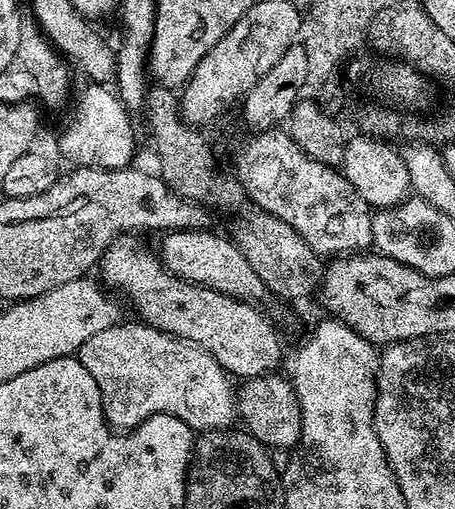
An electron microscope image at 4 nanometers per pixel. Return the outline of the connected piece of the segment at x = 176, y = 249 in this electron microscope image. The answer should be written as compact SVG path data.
M210 228L177 229L166 234L167 237L157 248L157 256L175 277L190 285L200 285L218 293L229 295L235 301L262 302L265 290L257 271L249 267L245 255L235 246L230 236L222 237L211 233Z

